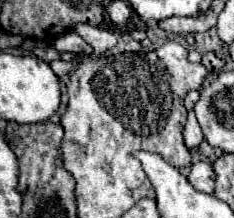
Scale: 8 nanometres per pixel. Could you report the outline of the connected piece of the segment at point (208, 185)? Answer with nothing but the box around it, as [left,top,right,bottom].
[188,161,214,193]

